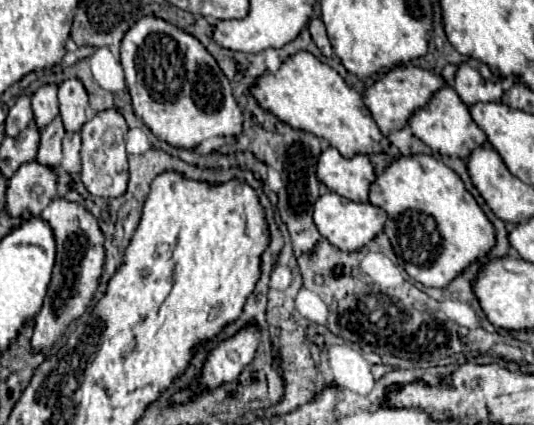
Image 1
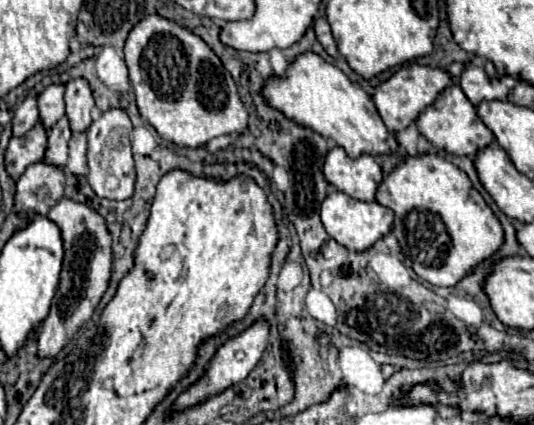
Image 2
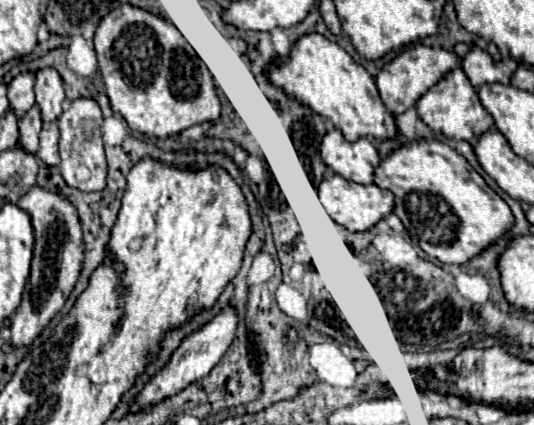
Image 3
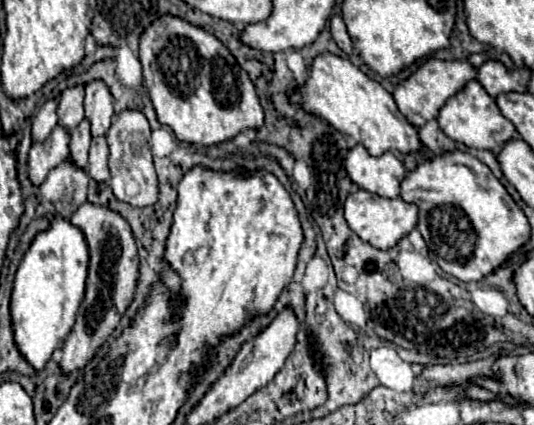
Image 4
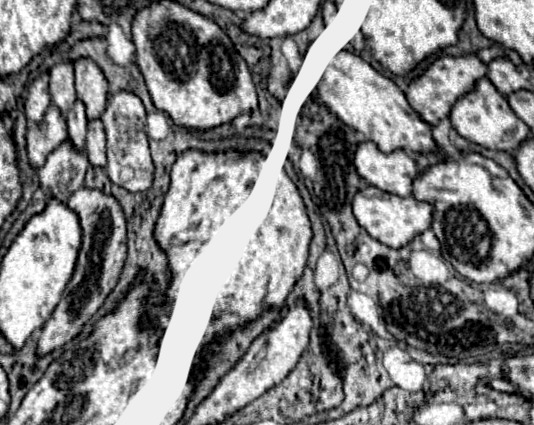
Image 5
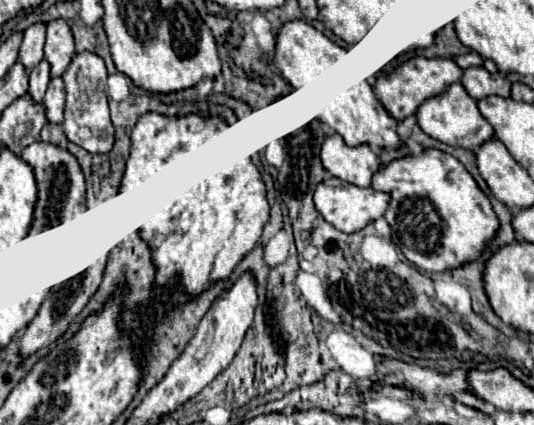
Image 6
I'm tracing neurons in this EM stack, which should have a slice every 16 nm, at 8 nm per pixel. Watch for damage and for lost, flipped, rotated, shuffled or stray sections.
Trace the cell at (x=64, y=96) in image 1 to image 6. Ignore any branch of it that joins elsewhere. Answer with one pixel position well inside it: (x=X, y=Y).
(x=60, y=49)

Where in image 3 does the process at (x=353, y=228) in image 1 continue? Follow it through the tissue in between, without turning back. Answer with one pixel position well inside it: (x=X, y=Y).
(x=357, y=207)

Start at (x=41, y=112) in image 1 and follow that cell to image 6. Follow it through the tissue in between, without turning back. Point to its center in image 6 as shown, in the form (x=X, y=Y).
(x=31, y=52)

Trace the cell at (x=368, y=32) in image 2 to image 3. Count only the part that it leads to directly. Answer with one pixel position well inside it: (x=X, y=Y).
(x=384, y=5)

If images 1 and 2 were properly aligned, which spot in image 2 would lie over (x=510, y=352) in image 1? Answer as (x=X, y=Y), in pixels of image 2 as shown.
(x=518, y=349)

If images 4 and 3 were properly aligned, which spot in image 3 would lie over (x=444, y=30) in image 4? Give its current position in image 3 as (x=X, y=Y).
(x=433, y=17)

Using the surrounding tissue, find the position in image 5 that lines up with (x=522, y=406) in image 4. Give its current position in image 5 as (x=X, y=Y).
(x=528, y=404)

